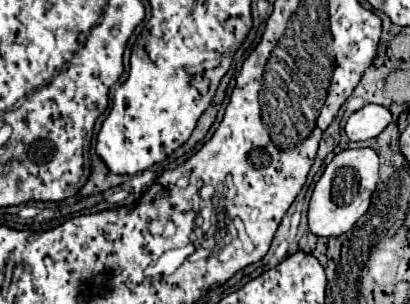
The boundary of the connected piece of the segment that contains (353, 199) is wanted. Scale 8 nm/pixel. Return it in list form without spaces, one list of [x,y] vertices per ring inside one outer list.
[[[372,148],[342,150],[332,158],[324,168],[322,178],[318,180],[308,208],[308,226],[312,234],[336,238],[348,232],[356,220],[368,210],[370,196],[378,182],[378,154]]]

